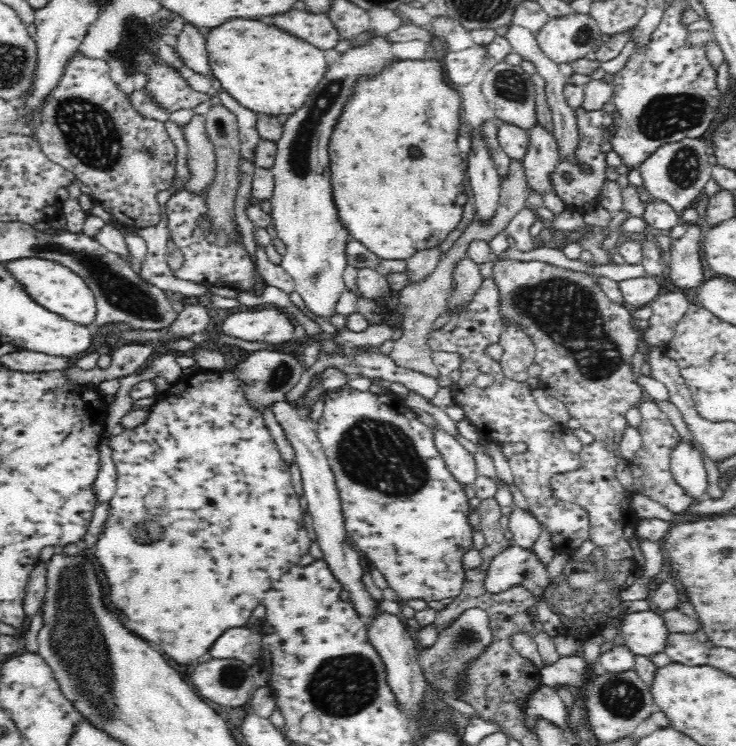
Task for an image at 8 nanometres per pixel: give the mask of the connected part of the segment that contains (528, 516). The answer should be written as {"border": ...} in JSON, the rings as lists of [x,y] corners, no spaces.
{"border":[[[513,506],[505,522],[509,537],[514,538],[514,544],[526,552],[533,550],[534,542],[541,532],[541,524],[531,511]]]}

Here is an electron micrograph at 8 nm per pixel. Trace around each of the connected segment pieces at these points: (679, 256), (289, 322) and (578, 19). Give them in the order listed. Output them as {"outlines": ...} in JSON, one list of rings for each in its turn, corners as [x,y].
{"outlines":[[[[687,224],[686,232],[671,245],[666,257],[669,284],[682,290],[698,288],[705,280],[704,268],[700,262],[700,227]]],[[[280,308],[242,311],[229,314],[222,322],[222,332],[242,340],[278,344],[294,338],[295,322]]],[[[571,10],[567,15],[549,17],[534,35],[541,51],[559,65],[594,52],[601,44],[602,31],[590,13]]]]}

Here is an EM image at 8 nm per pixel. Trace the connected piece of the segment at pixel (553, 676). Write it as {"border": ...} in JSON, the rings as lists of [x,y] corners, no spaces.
{"border":[[[582,646],[580,654],[576,657],[560,657],[560,661],[552,667],[542,667],[539,670],[543,686],[554,688],[556,685],[568,685],[574,688],[582,687],[582,673],[585,667],[582,659]]]}

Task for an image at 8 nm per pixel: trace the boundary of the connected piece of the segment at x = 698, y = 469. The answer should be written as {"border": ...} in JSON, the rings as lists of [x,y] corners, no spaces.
{"border":[[[681,440],[671,450],[669,467],[676,482],[698,500],[707,487],[708,474],[702,452],[690,442]]]}

